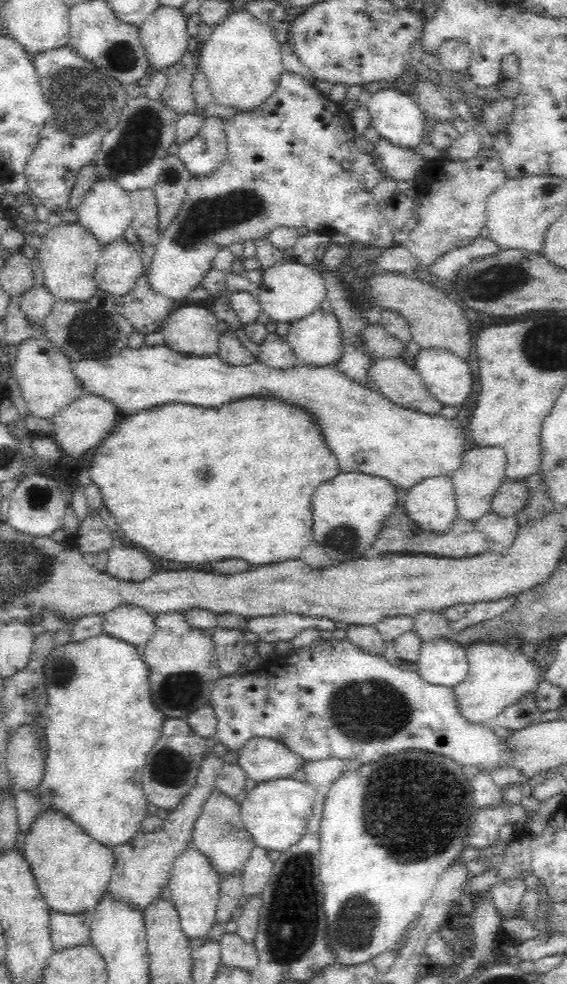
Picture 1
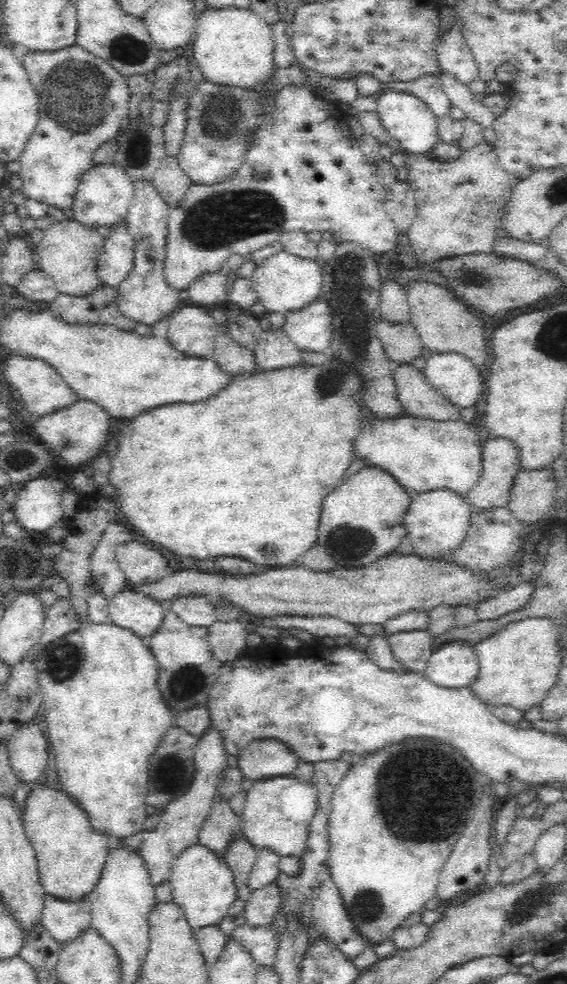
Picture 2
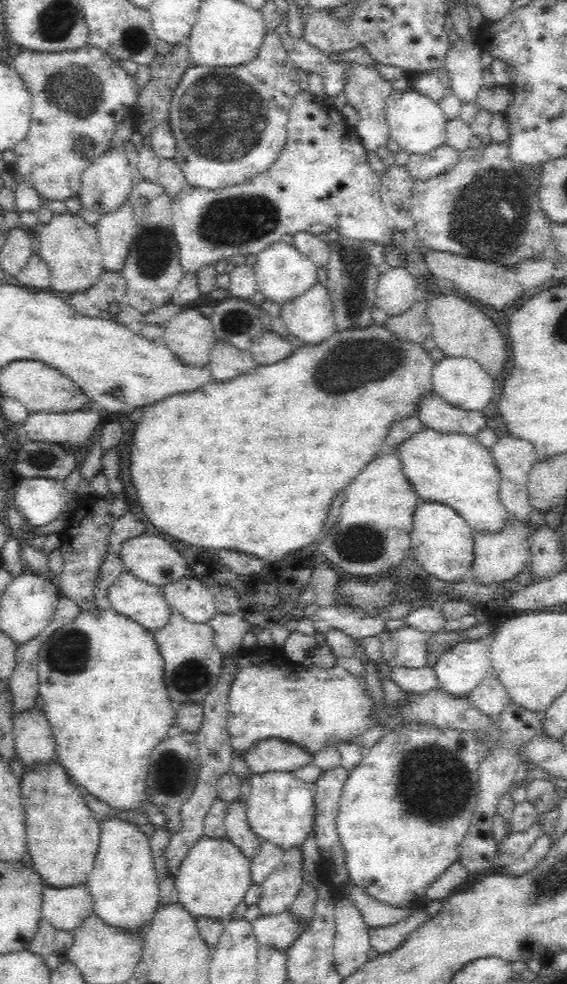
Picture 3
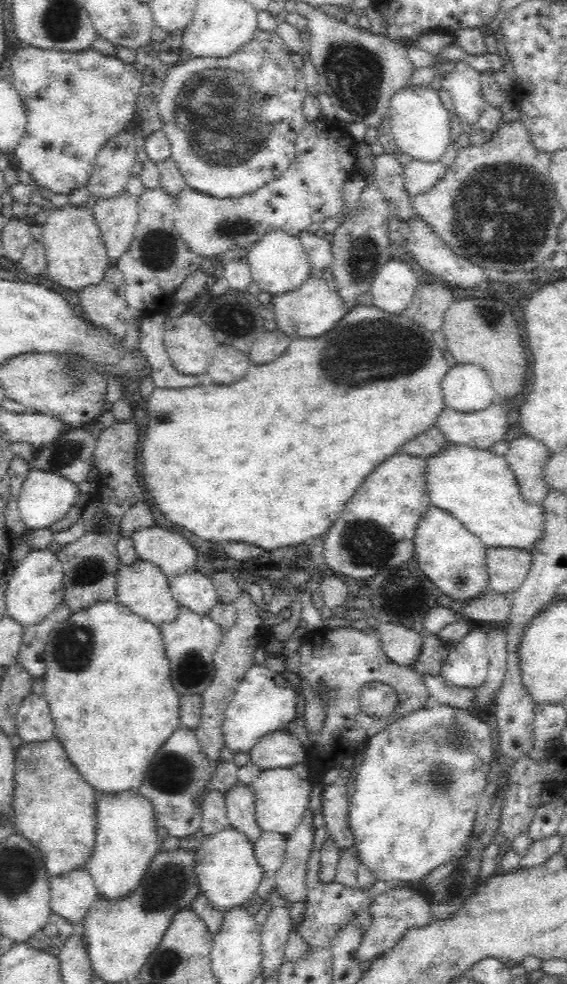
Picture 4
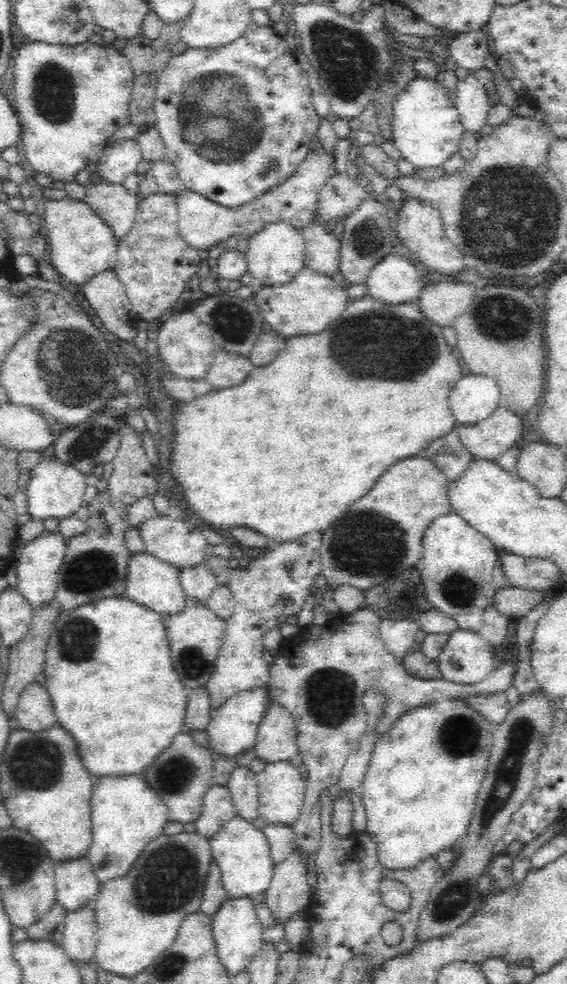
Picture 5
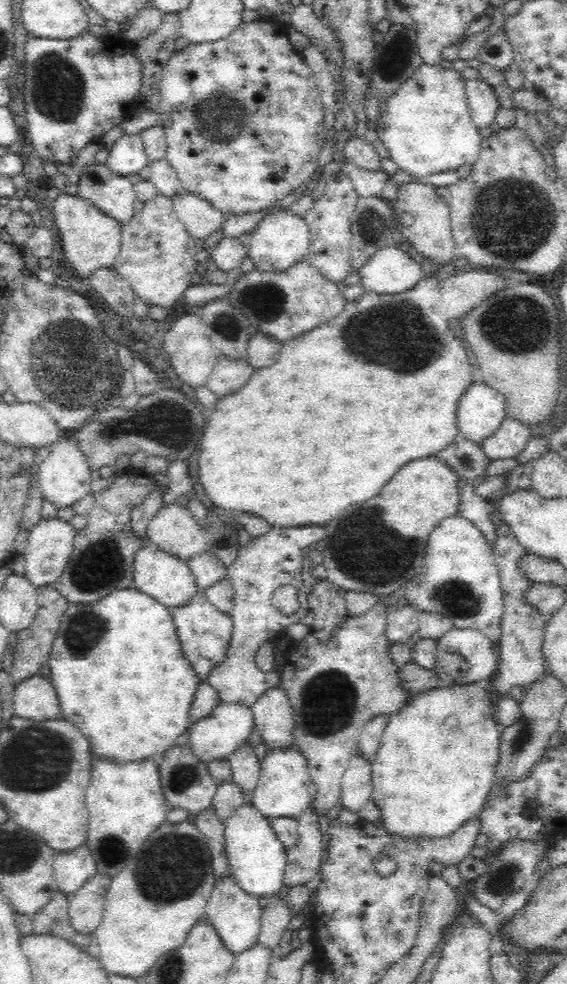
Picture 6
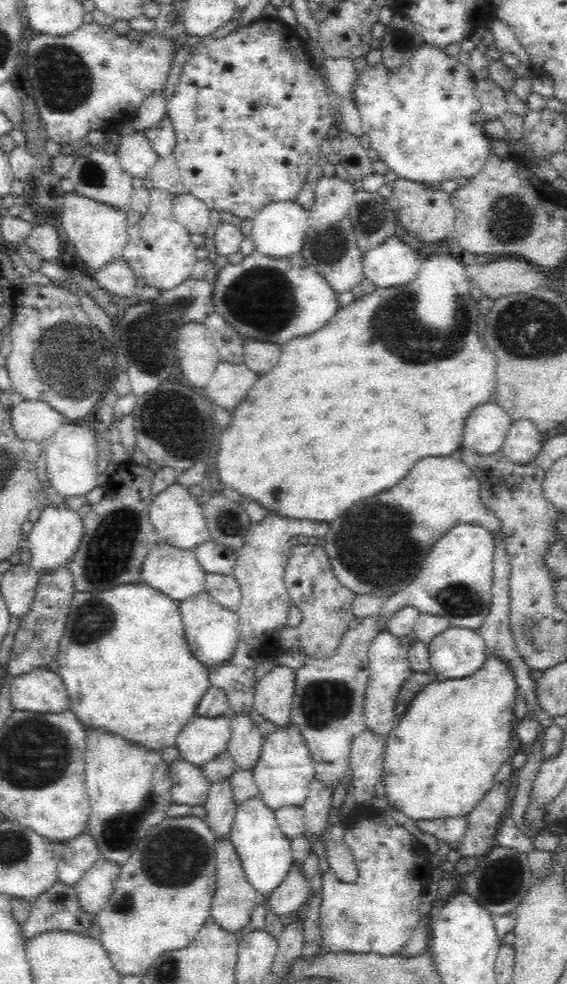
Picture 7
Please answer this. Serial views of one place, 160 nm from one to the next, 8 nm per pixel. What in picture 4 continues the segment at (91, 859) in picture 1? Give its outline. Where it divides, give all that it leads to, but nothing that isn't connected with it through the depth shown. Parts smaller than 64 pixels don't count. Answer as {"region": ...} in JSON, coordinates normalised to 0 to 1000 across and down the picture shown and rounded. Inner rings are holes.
{"region":[[[99,751],[74,758],[37,758],[26,765],[25,834],[34,848],[63,861],[88,892],[148,883],[168,861],[171,818],[166,806],[141,791]]]}

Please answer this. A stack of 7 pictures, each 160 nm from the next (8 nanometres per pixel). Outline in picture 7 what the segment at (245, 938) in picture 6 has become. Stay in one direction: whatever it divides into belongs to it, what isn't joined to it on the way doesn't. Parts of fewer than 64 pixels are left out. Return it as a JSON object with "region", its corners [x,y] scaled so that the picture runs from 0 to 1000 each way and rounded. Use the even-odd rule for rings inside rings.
{"region":[[[404,854],[383,858],[383,873],[379,876],[379,905],[370,915],[369,931],[377,933],[377,937],[390,945],[402,946],[402,949],[423,949],[444,933],[444,926],[459,917],[457,909],[448,905],[448,901],[437,897],[430,890],[430,885],[423,880],[423,875],[416,873],[416,867],[409,865],[409,857]]]}

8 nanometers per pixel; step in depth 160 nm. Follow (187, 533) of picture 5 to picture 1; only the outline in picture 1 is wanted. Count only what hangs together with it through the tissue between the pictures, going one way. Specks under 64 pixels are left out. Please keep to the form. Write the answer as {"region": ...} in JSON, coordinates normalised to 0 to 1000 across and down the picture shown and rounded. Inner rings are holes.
{"region":[[[205,552],[187,563],[185,583],[199,588],[242,591],[272,581],[266,569],[236,557],[220,557]]]}

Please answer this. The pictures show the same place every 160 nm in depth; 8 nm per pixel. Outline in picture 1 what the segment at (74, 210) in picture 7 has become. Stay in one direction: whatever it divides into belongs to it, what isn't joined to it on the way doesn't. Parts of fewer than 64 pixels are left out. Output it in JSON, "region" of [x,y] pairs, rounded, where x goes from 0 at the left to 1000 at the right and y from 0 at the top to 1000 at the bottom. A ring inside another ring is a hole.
{"region":[[[136,224],[125,228],[109,226],[97,231],[86,231],[74,243],[69,264],[78,276],[78,295],[95,305],[159,303],[169,294],[164,278],[180,255],[166,239]]]}

